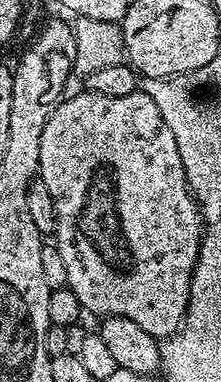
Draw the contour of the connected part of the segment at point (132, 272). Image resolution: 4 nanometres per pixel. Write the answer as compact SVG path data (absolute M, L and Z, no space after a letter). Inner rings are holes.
M88 91L80 92L73 97L71 95L64 98L60 105L57 105L56 111L49 116L40 140L40 167L38 169L39 179L47 187L55 203L57 212L55 244L59 255L63 255L63 263L67 267L67 287L75 291L75 299L79 299L82 310L86 314L101 313L102 318L131 319L131 323L139 323L139 327L143 327L147 335L158 339L167 338L181 328L181 322L185 319L185 312L189 306L189 284L193 278L193 268L201 250L203 236L201 210L198 209L197 202L193 200L193 195L188 189L175 135L164 122L163 115L160 114L155 101L143 91L122 98Z

